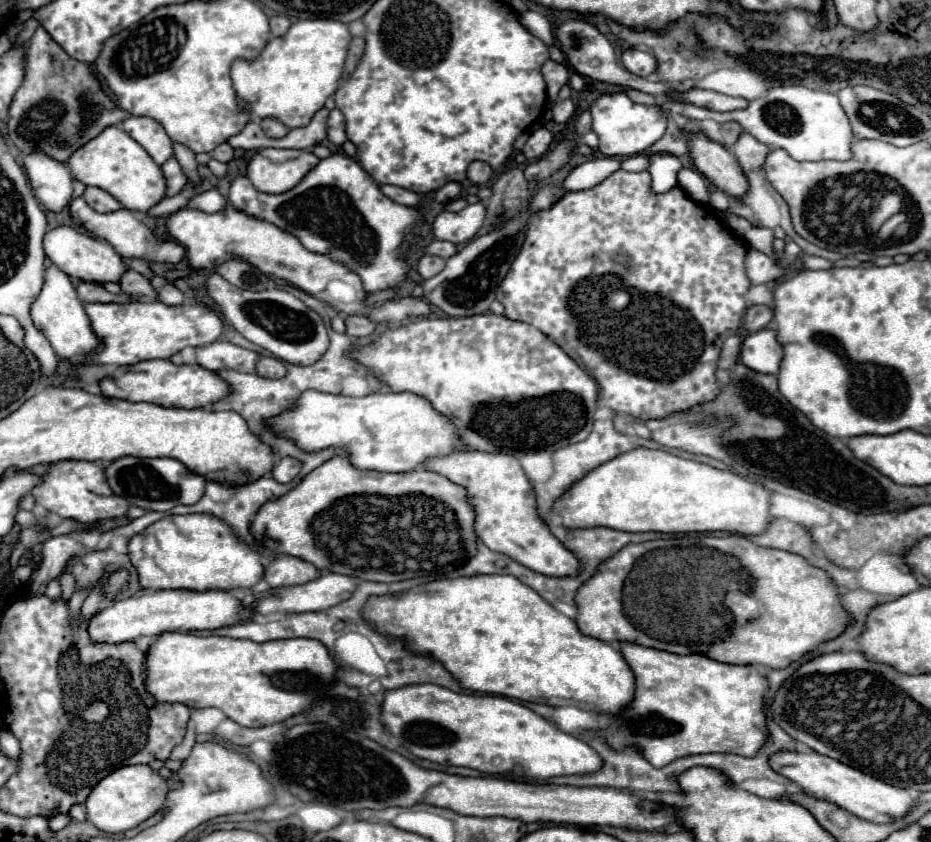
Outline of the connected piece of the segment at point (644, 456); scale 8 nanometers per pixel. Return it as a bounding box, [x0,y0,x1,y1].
[552,448,772,536]

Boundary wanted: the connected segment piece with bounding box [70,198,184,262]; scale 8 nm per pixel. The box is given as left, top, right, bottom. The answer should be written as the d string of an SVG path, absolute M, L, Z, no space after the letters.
M76 198L70 204L70 216L72 216L74 224L84 226L90 234L108 240L116 248L116 252L120 256L126 256L126 258L148 258L148 260L154 260L154 262L180 262L182 256L184 256L184 248L180 244L170 242L170 240L168 242L158 240L130 210L122 208L122 210L116 210L116 212L100 214L96 210L92 210L82 198Z

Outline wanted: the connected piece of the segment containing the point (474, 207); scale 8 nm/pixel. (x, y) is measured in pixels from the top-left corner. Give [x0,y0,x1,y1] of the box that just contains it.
[432,202,486,244]

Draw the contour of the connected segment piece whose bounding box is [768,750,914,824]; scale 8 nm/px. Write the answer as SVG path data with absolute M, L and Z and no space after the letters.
M782 750L782 752L774 752L768 762L774 772L778 772L784 778L798 784L806 794L814 796L816 800L826 800L830 804L836 804L836 806L844 808L846 812L850 812L862 820L868 820L868 822L878 822L878 824L892 822L896 818L902 818L914 804L914 796L908 790L884 784L882 780L876 780L852 766L846 766L846 764L832 760L828 756L822 756L818 752Z

